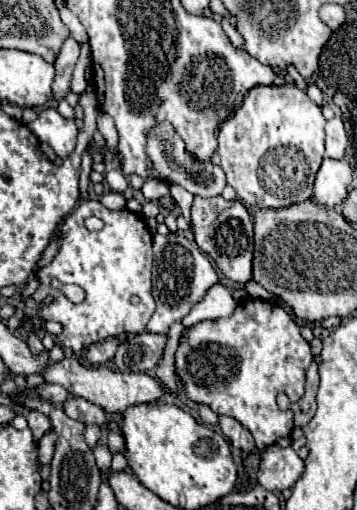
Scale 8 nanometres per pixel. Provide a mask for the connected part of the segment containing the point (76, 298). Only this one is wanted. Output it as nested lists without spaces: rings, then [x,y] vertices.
[[[58,280],[51,281],[54,289],[62,290],[62,292],[74,303],[82,302],[85,299],[85,291],[78,285],[62,285]]]

